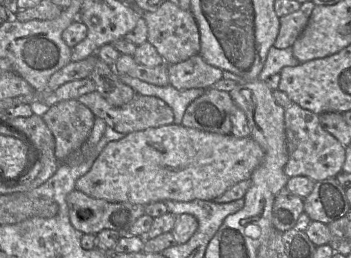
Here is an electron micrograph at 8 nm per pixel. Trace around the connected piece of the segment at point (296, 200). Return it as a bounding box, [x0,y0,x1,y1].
[272,187,304,232]

